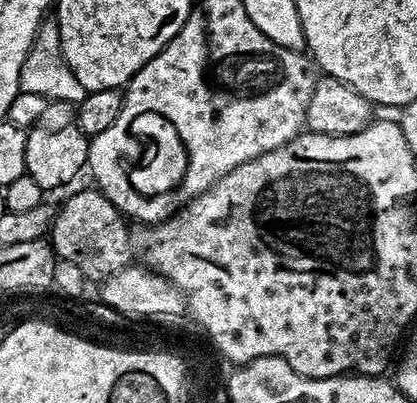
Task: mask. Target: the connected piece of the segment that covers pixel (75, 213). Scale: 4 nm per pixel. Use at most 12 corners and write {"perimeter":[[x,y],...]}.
{"perimeter":[[94,187],[58,205],[49,243],[88,281],[132,263],[132,229]]}

